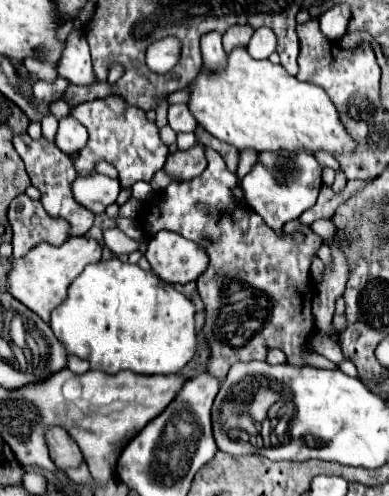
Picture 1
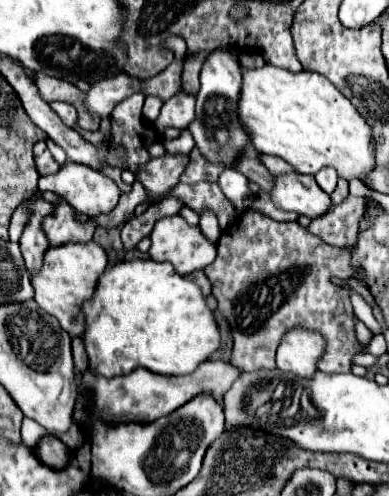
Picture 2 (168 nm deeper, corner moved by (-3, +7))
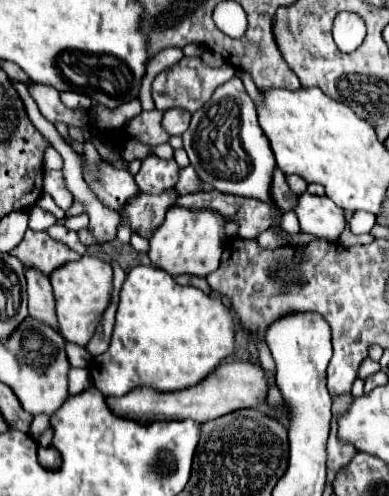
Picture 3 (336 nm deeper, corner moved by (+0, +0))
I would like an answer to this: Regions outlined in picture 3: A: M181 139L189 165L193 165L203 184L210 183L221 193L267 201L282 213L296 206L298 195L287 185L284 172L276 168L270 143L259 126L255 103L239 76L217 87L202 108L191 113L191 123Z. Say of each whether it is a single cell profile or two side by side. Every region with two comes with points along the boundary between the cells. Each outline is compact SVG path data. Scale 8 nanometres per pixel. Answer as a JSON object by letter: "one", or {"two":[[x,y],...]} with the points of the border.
{"A":{"two":[[275,167],[269,184],[269,195],[273,203]]}}

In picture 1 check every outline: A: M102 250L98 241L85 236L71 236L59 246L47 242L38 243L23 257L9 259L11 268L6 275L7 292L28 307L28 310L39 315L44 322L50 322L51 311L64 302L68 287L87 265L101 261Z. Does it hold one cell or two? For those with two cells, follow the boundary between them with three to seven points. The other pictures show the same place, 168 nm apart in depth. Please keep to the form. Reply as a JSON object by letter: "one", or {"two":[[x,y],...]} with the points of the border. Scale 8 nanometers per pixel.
{"A":"one"}

